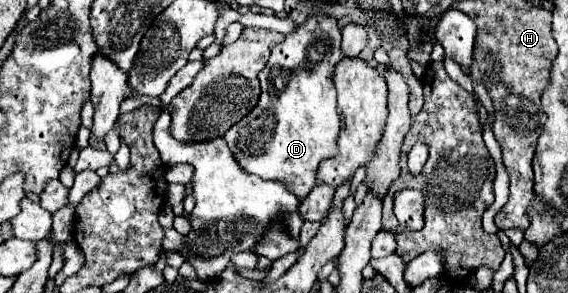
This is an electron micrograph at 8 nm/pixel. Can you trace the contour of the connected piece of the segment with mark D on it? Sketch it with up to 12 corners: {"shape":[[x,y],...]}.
{"shape":[[335,19],[271,51],[259,103],[223,135],[299,201],[337,151]]}

